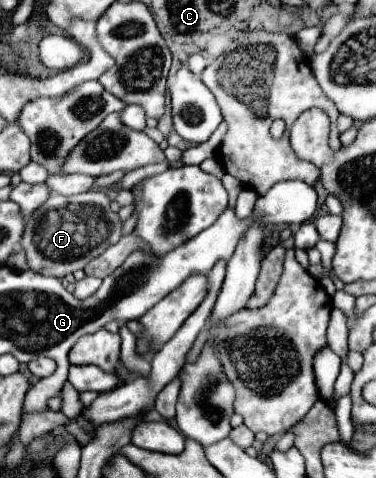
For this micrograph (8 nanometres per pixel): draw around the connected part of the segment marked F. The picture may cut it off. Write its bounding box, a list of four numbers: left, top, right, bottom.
[21,189,123,279]

